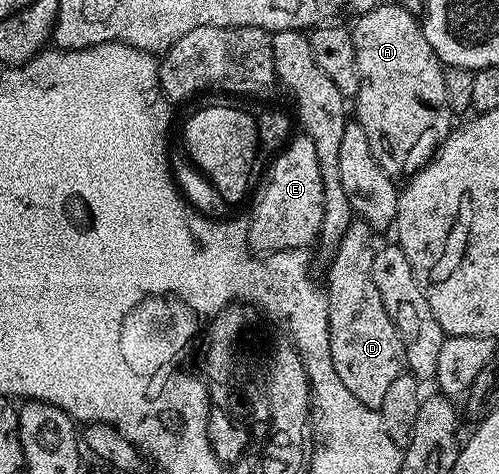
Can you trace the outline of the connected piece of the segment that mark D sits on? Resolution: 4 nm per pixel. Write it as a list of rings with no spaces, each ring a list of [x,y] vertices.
[[[353,219],[346,234],[342,234],[339,244],[331,253],[332,265],[328,268],[326,295],[330,326],[330,358],[334,358],[334,370],[338,370],[338,378],[342,378],[346,390],[350,390],[350,394],[354,394],[354,398],[358,398],[362,406],[378,410],[382,406],[382,398],[386,398],[386,390],[390,387],[390,382],[394,382],[394,378],[398,378],[405,371],[406,365],[402,338],[386,310],[382,294],[378,294],[378,286],[374,286],[372,267],[376,253],[374,247],[377,243],[376,236],[377,233],[365,220]]]

